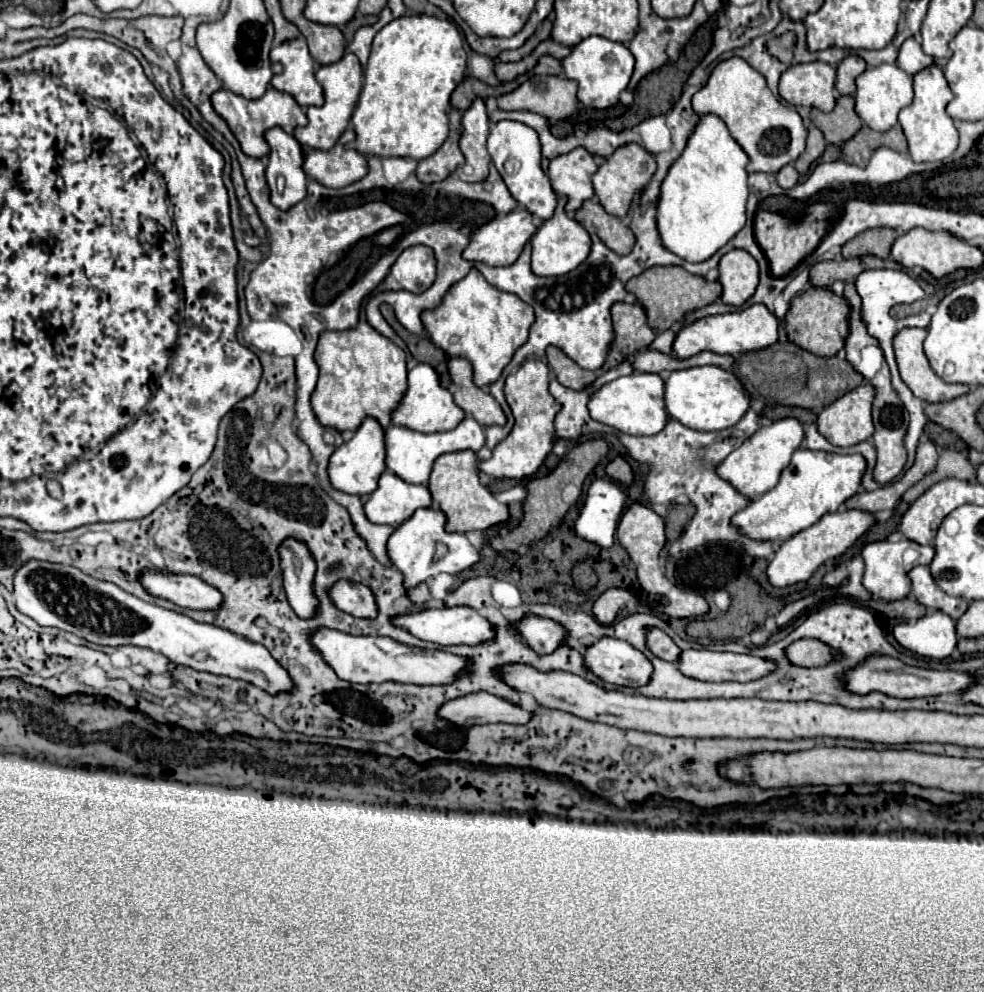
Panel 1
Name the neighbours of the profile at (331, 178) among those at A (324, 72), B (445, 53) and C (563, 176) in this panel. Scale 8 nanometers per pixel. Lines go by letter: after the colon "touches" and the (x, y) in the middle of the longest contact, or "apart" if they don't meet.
A: touches (333, 145)
B: touches (354, 142)
C: apart

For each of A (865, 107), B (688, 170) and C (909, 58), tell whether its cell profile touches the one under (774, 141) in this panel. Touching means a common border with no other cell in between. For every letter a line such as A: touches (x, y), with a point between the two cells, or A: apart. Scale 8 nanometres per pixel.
A: apart
B: touches (732, 137)
C: apart

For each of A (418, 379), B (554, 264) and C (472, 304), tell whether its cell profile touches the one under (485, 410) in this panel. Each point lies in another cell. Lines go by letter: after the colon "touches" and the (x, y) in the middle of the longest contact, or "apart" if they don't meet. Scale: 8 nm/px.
A: touches (456, 403)
B: apart
C: touches (472, 370)

